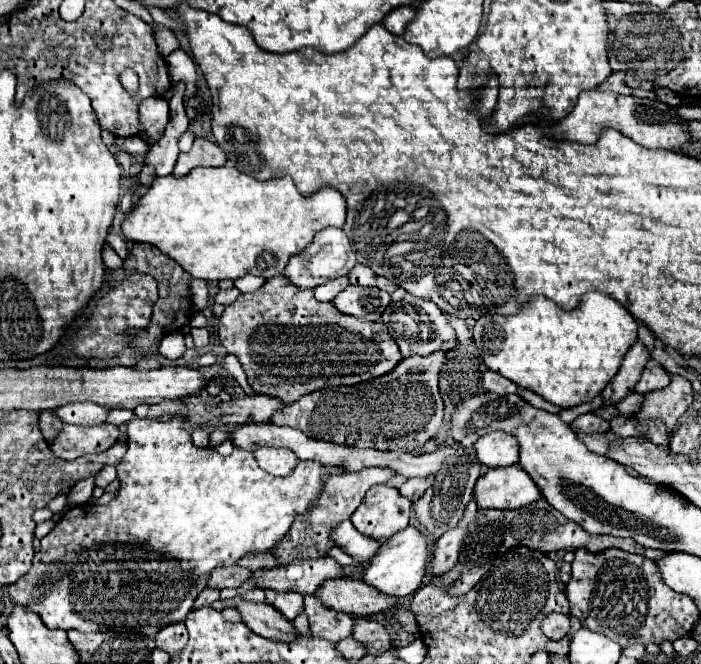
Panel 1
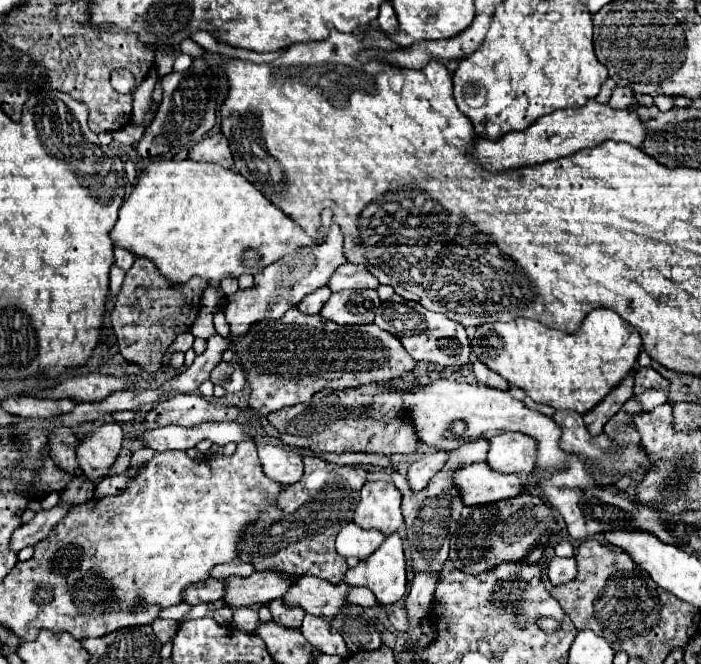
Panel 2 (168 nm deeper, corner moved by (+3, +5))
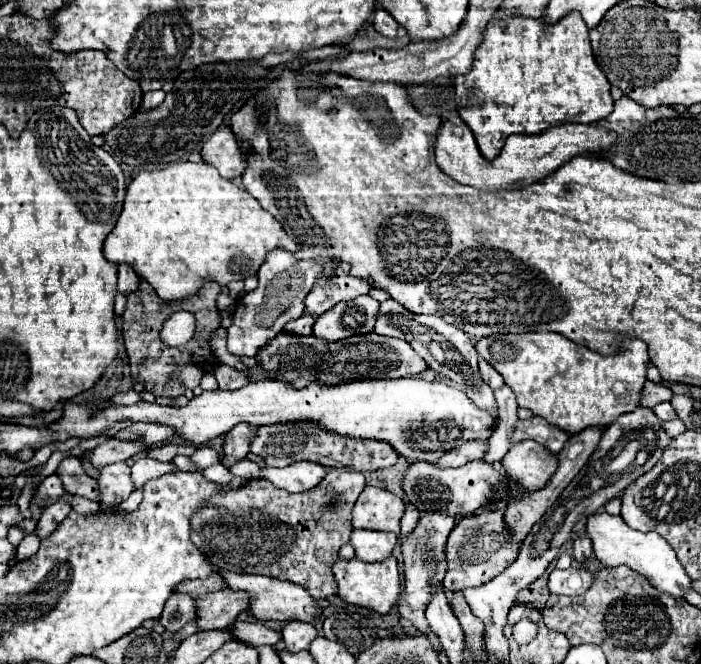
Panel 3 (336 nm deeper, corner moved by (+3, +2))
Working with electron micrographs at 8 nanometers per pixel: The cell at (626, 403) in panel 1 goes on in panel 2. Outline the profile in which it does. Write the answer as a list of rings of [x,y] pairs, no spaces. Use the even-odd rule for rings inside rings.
[[[652,389],[652,391],[644,391],[640,395],[634,395],[634,399],[642,405],[644,411],[652,411],[654,407],[658,407],[658,405],[668,401],[668,391],[662,391],[662,389],[656,391],[656,389]]]

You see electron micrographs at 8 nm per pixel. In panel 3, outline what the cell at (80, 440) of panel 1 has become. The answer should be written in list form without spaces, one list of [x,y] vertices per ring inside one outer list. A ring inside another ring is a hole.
[[[124,462],[104,466],[100,470],[98,486],[102,492],[102,504],[118,506],[134,492],[134,482],[130,478],[130,468]]]

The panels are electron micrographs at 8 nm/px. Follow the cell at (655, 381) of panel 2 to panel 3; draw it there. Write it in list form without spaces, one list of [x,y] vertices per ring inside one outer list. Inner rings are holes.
[[[646,382],[642,390],[642,406],[654,408],[660,402],[668,402],[672,398],[672,390],[668,386],[660,386],[654,382]]]

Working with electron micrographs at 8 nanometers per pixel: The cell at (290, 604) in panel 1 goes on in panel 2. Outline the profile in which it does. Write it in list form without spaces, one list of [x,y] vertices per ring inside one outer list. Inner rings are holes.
[[[274,599],[272,603],[268,603],[272,619],[282,625],[282,627],[296,627],[300,629],[302,619],[304,619],[304,611],[302,607],[288,607],[286,603],[282,603],[282,599]]]

